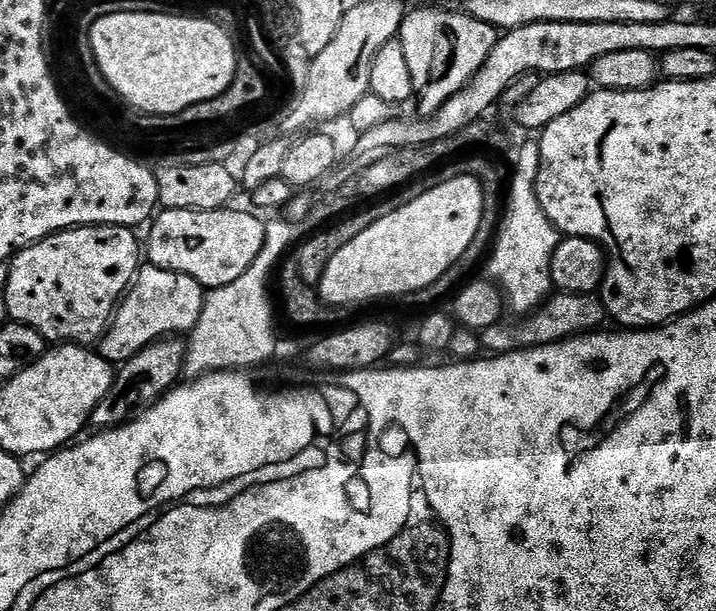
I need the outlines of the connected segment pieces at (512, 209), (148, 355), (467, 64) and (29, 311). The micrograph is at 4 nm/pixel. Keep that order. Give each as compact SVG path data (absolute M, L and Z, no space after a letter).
M535 139L528 140L515 153L516 169L512 172L512 189L506 192L506 211L495 237L496 249L488 264L487 275L500 289L509 313L517 312L524 318L536 311L549 296L553 295L550 262L554 250L560 244L562 233L546 218L536 193L536 179L540 169L540 146Z
M165 338L146 346L141 352L134 354L134 358L119 365L112 382L112 389L92 411L91 427L96 430L116 428L132 419L141 409L149 408L152 404L159 402L170 389L181 383L185 375L185 355L186 344L183 339Z
M416 8L405 15L398 38L410 66L410 78L414 78L414 100L420 103L419 115L427 118L478 75L494 50L498 32L463 10Z
M90 224L83 228L67 228L64 232L56 232L53 236L42 238L36 244L24 248L17 252L8 264L8 281L6 282L6 310L8 311L9 321L17 324L25 324L38 334L42 334L44 339L49 342L59 342L60 344L79 344L81 346L92 346L99 341L108 329L108 324L112 321L112 313L115 312L117 304L120 303L128 287L136 278L137 272L142 267L142 244L136 241L137 233L131 228L119 228L113 224Z

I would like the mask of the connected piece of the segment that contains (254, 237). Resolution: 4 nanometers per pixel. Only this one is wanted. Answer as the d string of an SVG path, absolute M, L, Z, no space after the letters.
M232 206L205 212L163 209L147 229L147 263L162 270L190 274L206 290L234 282L250 269L266 238L265 221L259 220L255 211L235 212L234 209Z

